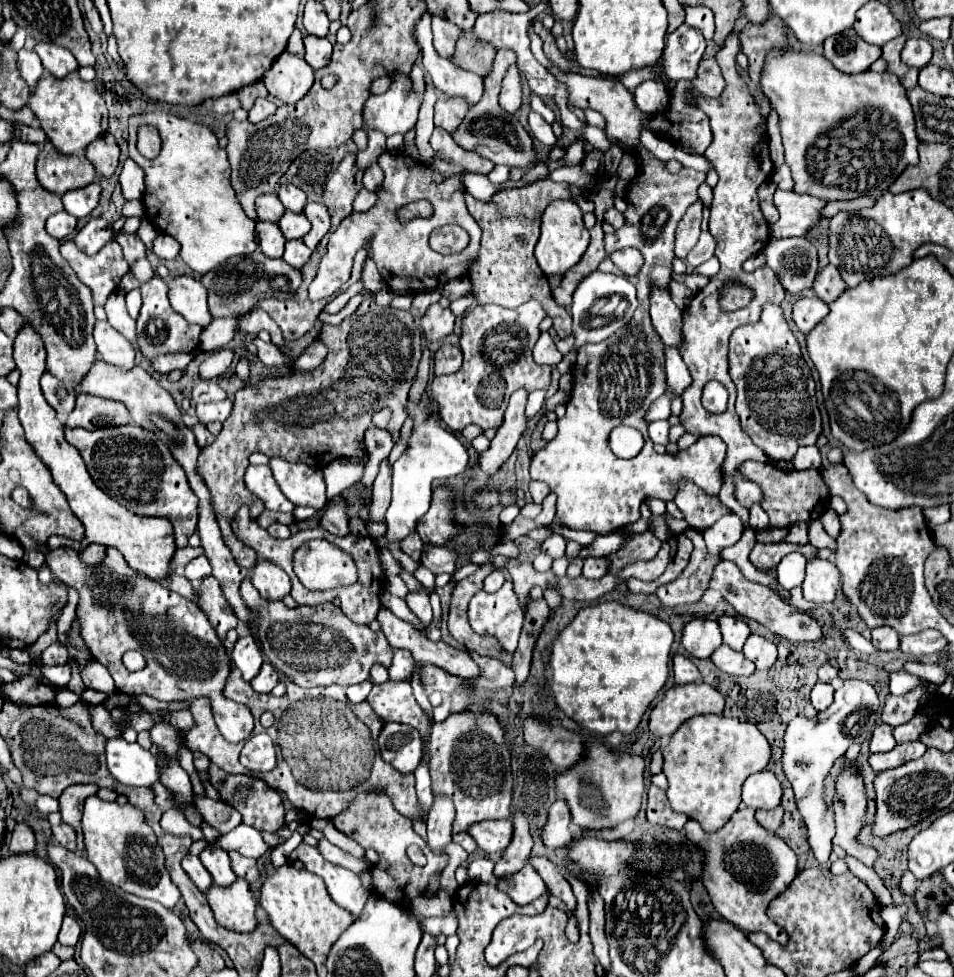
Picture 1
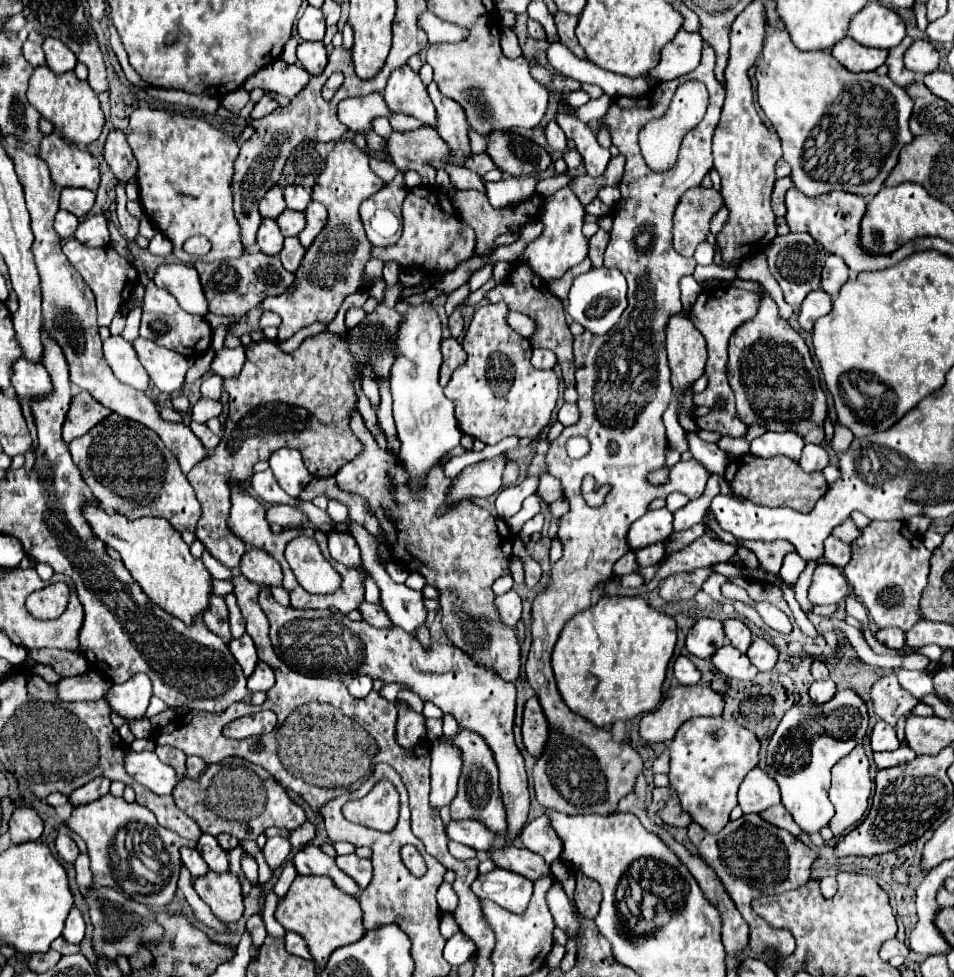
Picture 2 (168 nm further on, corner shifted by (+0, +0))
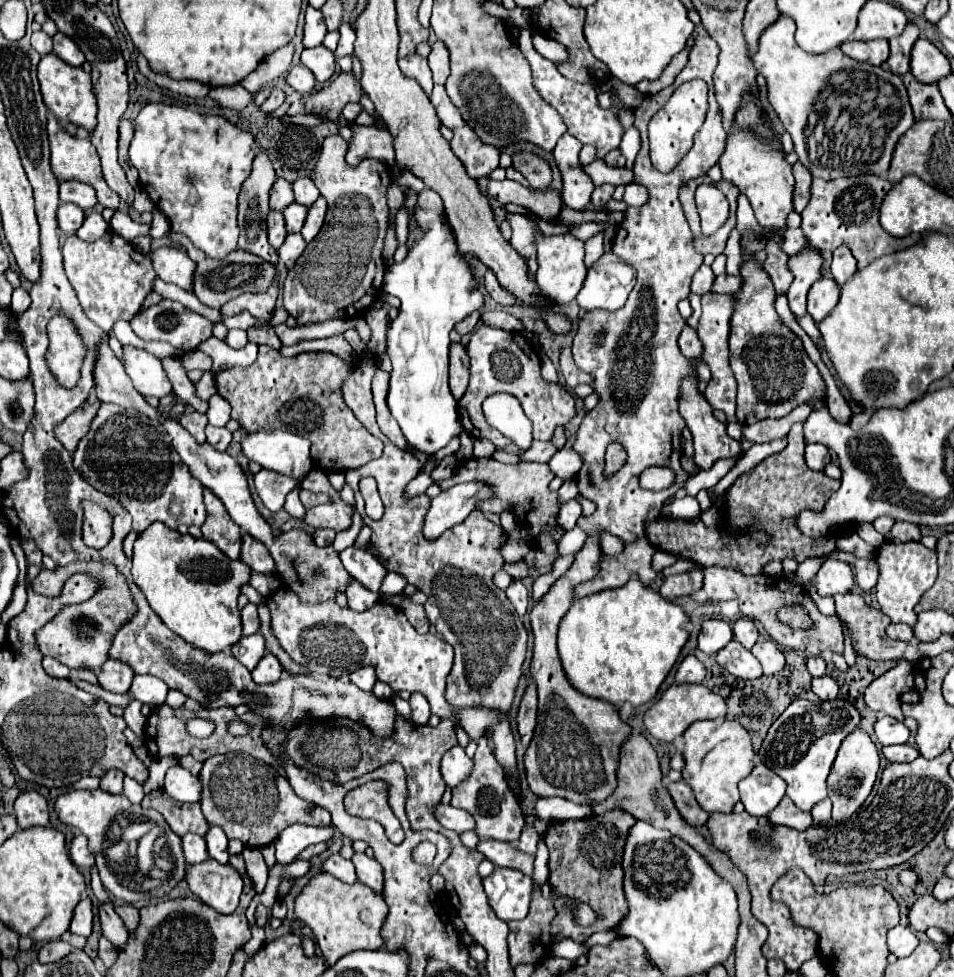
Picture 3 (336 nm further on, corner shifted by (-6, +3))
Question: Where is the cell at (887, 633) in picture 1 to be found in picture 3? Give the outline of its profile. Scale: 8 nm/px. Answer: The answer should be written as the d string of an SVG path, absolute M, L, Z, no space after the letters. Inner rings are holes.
M890 624L886 628L886 634L892 638L892 640L904 640L904 642L912 642L914 640L914 632L910 626L906 624Z

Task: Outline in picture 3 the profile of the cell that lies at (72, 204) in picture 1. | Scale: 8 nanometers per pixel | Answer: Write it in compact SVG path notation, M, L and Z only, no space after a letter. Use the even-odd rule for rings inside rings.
M68 180L68 182L60 184L60 200L72 202L72 204L80 206L82 210L90 210L98 202L94 188L86 186L84 182L78 182L78 180Z

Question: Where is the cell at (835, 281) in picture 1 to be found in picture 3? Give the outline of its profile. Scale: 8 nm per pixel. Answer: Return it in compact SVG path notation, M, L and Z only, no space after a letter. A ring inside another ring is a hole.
M838 246L832 258L832 276L838 286L842 286L856 272L856 258L848 246Z

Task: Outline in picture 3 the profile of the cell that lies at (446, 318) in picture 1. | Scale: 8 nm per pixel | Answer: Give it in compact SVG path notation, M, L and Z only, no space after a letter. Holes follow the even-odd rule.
M474 312L474 314L470 314L470 318L464 318L462 322L458 322L458 326L454 328L458 334L470 334L474 328L476 328L476 322L480 320L480 314L478 312Z

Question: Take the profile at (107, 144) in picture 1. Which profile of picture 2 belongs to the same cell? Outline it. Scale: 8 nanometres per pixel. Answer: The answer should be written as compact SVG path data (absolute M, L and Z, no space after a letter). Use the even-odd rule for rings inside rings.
M122 131L108 133L106 143L104 143L104 159L120 183L126 183L136 175L138 163L134 159L132 149L128 147Z

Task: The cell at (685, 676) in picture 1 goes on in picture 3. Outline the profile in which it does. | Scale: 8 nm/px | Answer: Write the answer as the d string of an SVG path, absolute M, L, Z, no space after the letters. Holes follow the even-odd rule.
M690 654L690 656L686 656L682 660L682 664L680 664L678 672L676 672L676 682L684 684L688 680L704 680L704 676L706 676L704 664L694 654Z

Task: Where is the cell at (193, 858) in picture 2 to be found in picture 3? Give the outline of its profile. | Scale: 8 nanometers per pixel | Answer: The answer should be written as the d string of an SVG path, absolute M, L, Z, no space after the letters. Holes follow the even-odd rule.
M184 834L182 836L182 852L184 852L184 858L188 864L198 864L198 862L204 862L208 858L208 852L206 852L206 840L200 836L200 834Z

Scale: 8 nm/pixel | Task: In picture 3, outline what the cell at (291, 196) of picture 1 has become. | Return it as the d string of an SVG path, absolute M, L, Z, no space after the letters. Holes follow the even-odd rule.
M298 178L294 182L294 196L296 196L298 204L312 206L312 202L316 202L320 192L318 192L318 188L314 186L314 182L310 178Z

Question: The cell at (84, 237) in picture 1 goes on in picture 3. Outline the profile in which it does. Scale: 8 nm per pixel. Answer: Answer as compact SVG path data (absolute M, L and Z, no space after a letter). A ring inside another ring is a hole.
M88 212L84 218L84 224L80 226L80 230L76 232L78 238L86 240L86 242L94 242L98 238L102 238L102 234L106 232L108 222L98 214L98 212Z

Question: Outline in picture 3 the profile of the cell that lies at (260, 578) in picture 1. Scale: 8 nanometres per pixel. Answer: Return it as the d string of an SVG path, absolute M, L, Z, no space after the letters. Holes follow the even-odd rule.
M242 534L240 560L246 562L254 572L260 572L260 574L272 574L274 572L274 560L268 554L266 546L262 542L258 542L256 538L252 538L250 534Z

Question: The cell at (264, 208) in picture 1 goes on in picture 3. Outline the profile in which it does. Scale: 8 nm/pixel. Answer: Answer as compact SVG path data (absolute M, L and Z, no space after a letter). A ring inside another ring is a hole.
M278 178L272 186L270 192L270 208L272 210L284 210L286 206L290 206L294 202L294 192L292 192L292 184L286 182L284 178Z

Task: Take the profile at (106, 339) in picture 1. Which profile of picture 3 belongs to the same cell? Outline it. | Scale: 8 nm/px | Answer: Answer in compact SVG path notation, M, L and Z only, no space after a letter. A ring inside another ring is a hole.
M124 346L122 364L142 396L162 398L172 392L172 384L162 368L162 362L154 354L134 346Z

